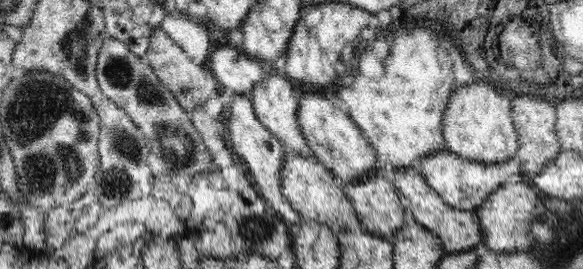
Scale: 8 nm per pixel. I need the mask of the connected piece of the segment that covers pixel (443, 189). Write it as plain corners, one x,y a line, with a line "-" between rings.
449,149
429,155
415,166
428,182
428,185
445,202
461,211
471,212
475,212
478,208
481,208
481,203
485,203
485,199
491,193
498,191
504,184
508,182
513,183
515,179
521,180
524,172
521,159
517,154
505,162
485,164
484,162
461,158

